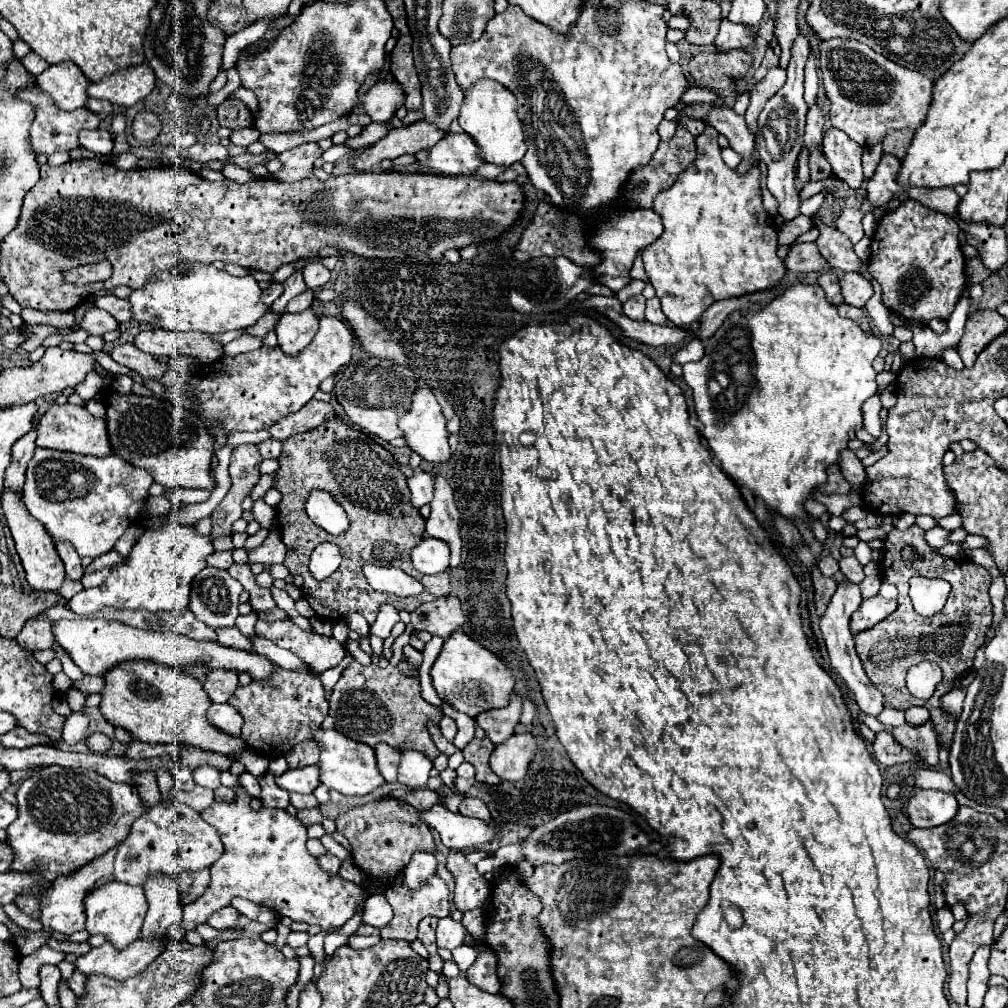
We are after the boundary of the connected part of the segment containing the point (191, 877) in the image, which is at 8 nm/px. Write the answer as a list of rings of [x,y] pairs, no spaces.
[[[200,870],[200,872],[182,872],[178,876],[174,876],[180,884],[180,894],[182,894],[182,902],[190,904],[196,898],[200,898],[208,884],[210,884],[210,872],[208,870]]]

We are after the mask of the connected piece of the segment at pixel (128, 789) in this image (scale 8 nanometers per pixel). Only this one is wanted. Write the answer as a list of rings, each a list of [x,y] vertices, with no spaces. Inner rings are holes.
[[[38,768],[30,778],[22,780],[16,800],[18,818],[6,828],[6,842],[14,850],[10,870],[40,874],[40,888],[48,888],[52,878],[72,874],[124,842],[132,822],[144,814],[132,784],[118,784],[84,768]]]

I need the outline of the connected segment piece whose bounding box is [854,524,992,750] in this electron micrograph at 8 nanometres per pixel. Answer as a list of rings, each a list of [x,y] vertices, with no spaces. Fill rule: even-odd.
[[[912,524],[908,530],[892,530],[886,538],[886,544],[882,548],[882,558],[878,562],[880,574],[886,582],[894,584],[898,588],[898,608],[892,612],[886,620],[880,624],[872,626],[868,632],[856,634],[856,652],[864,664],[864,670],[870,678],[870,682],[884,694],[884,706],[886,708],[898,708],[898,710],[908,710],[912,706],[924,706],[930,712],[930,720],[934,722],[936,736],[938,736],[938,746],[948,748],[952,746],[952,736],[956,730],[956,714],[946,714],[942,710],[942,696],[952,690],[952,680],[962,676],[964,672],[972,670],[972,662],[976,656],[976,650],[984,644],[986,632],[992,626],[992,602],[988,596],[988,586],[992,576],[988,574],[986,568],[974,564],[974,562],[956,562],[952,558],[940,556],[930,548],[924,540],[924,530],[920,530],[916,524]],[[912,546],[916,552],[922,554],[916,564],[904,564],[900,552]],[[912,576],[926,576],[926,578],[942,578],[950,582],[952,590],[946,600],[946,606],[930,616],[918,616],[912,608],[912,602],[908,598],[908,580]],[[916,662],[936,662],[940,664],[944,678],[938,684],[934,696],[930,700],[916,700],[910,696],[906,690],[906,672],[912,664]]]

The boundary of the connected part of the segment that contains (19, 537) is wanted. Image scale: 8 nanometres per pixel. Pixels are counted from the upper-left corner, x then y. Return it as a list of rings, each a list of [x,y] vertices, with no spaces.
[[[8,488],[2,494],[2,510],[4,510],[4,518],[8,522],[8,528],[12,532],[16,552],[22,560],[22,568],[26,572],[26,580],[28,580],[30,588],[32,590],[56,592],[66,576],[64,576],[64,564],[62,564],[62,560],[60,560],[60,556],[54,548],[52,536],[48,536],[48,530],[44,528],[44,524],[40,524],[36,518],[30,516],[30,512],[22,504],[22,498],[18,494],[14,494],[12,490],[8,490]]]

